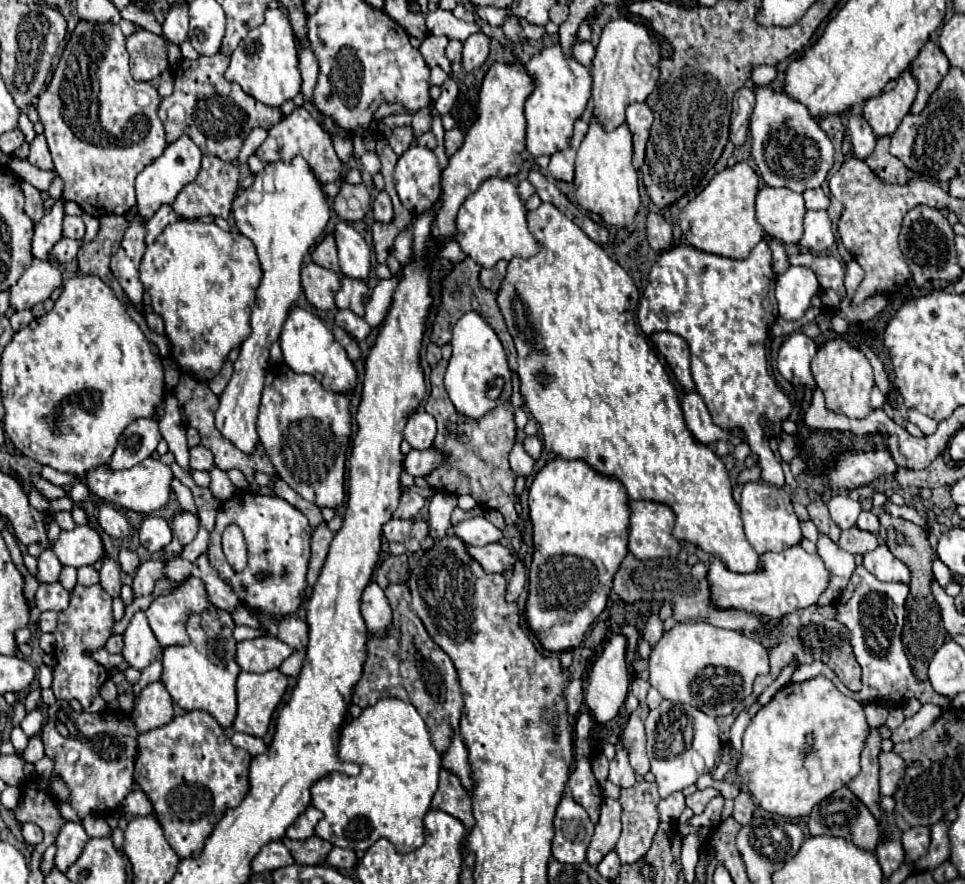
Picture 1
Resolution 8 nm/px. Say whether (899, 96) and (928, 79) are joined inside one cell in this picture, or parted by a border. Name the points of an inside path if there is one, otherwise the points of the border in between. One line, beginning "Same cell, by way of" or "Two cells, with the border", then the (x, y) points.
Two cells, with the border (908, 69), (913, 73), (913, 76), (915, 76), (916, 78), (916, 83), (919, 85), (919, 89), (915, 98), (915, 103), (912, 105), (910, 113)

